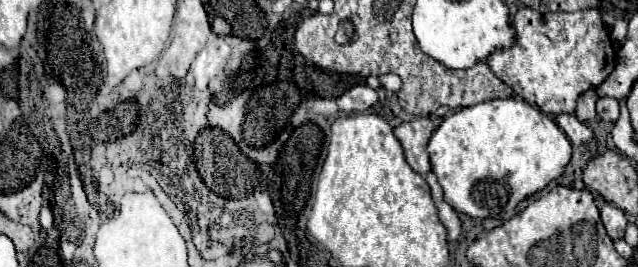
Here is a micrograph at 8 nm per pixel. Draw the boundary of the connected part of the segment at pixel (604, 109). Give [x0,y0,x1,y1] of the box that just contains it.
[596,98,620,122]

